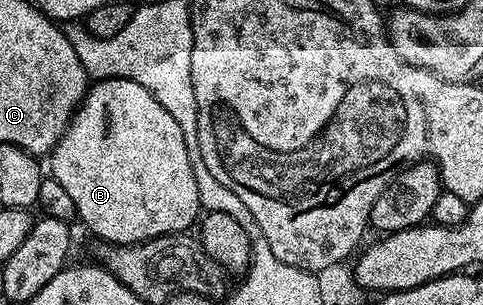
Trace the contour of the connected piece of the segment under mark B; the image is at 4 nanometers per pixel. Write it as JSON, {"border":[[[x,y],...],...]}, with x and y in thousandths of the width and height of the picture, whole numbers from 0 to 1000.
{"border":[[[199,262],[182,285],[172,331],[164,341],[164,357],[147,384],[145,407],[130,430],[130,446],[118,466],[118,479],[101,505],[106,551],[101,538],[104,587],[126,597],[128,616],[151,649],[155,705],[161,731],[172,731],[184,757],[199,777],[199,790],[217,800],[290,800],[302,787],[315,787],[327,774],[360,774],[389,757],[387,748],[414,718],[416,685],[408,649],[408,584],[400,584],[400,544],[391,544],[391,492],[383,492],[383,452],[375,443],[375,426],[366,416],[366,397],[350,377],[350,361],[300,295],[300,282],[284,282],[284,269],[265,262]]]}

